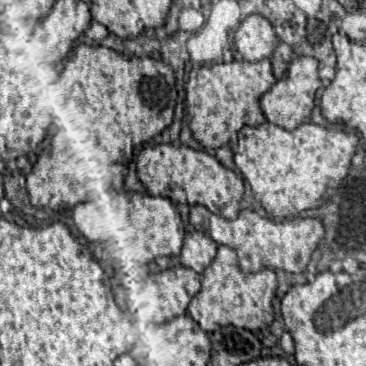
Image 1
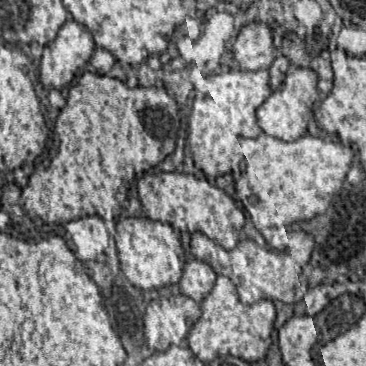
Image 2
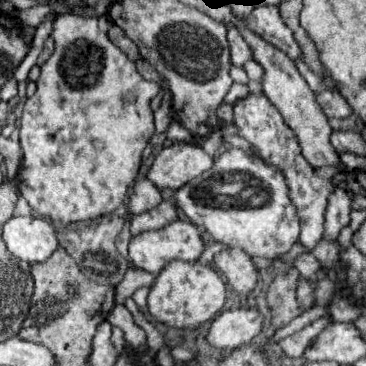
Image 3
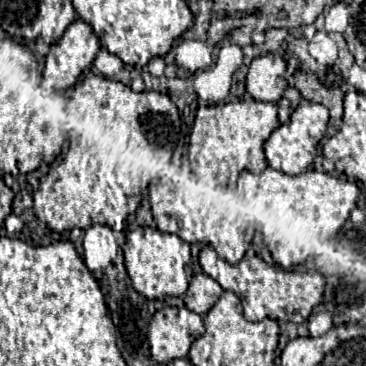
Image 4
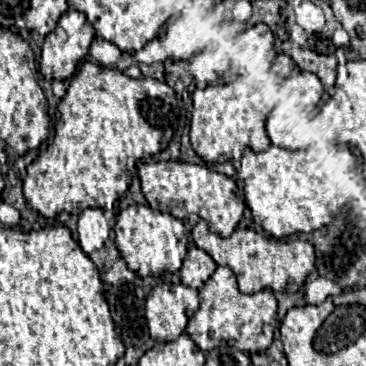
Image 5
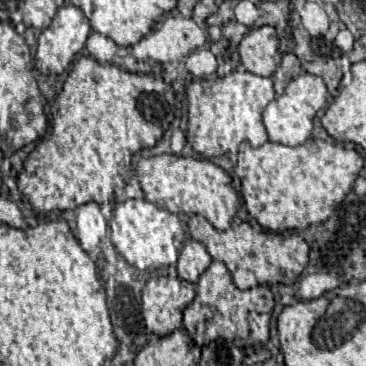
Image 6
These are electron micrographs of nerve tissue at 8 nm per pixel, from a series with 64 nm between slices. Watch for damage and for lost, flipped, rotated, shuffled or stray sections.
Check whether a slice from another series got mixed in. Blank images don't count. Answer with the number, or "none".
3

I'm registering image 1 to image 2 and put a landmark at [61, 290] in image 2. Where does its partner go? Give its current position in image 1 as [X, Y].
[67, 275]

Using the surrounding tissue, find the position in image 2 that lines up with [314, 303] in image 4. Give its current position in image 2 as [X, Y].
[302, 260]

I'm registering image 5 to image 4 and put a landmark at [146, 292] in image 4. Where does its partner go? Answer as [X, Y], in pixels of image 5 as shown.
[141, 272]

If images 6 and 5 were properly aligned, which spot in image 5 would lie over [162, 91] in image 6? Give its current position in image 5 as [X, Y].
[166, 94]

